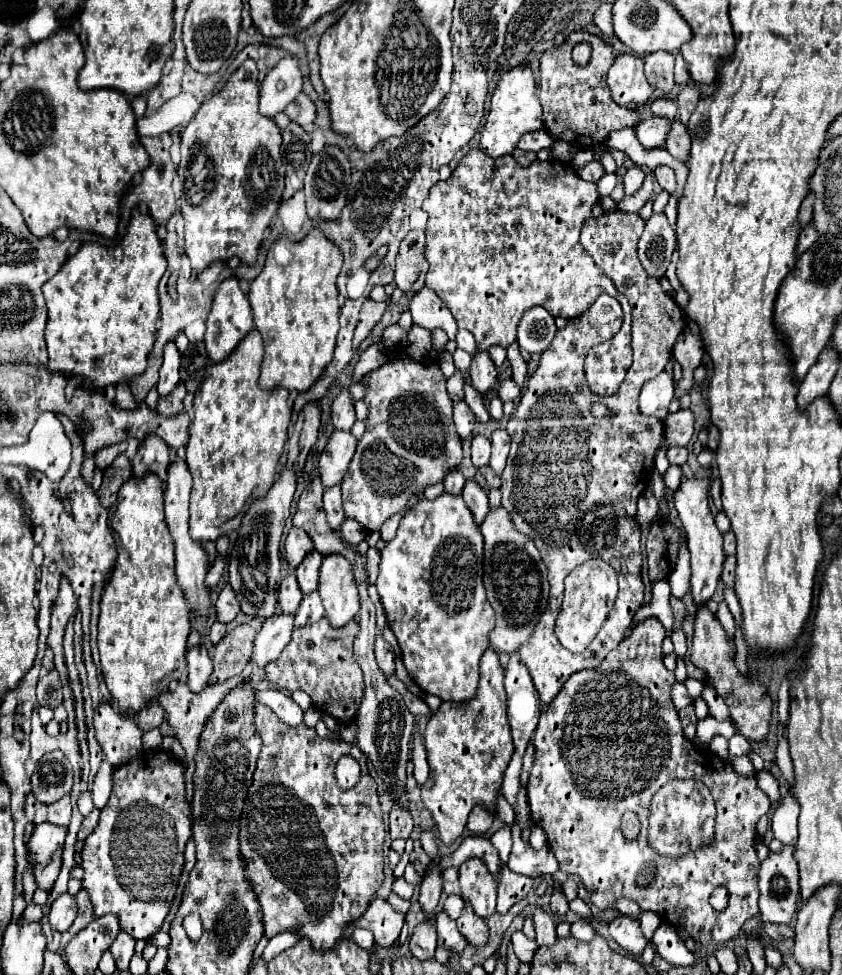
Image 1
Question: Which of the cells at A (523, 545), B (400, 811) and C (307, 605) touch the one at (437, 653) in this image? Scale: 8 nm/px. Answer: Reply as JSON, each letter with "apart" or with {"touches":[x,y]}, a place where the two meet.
{"A":{"touches":[484,586]},"B":"apart","C":"apart"}

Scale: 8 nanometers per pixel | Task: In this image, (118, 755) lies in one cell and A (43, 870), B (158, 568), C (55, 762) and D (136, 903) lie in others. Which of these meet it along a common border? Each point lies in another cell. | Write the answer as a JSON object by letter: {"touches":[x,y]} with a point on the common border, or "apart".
{"A":"apart","B":{"touches":[123,712]},"C":"apart","D":{"touches":[128,760]}}

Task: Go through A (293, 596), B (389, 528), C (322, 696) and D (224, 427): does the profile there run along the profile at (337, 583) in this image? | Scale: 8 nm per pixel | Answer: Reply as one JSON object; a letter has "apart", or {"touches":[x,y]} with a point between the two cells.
{"A":"apart","B":"apart","C":{"touches":[339,627]},"D":"apart"}

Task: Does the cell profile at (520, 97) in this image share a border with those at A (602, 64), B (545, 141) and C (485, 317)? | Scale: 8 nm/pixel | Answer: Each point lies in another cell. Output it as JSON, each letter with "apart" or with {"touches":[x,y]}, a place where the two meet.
{"A":{"touches":[539,101]},"B":{"touches":[527,133]},"C":{"touches":[493,157]}}

